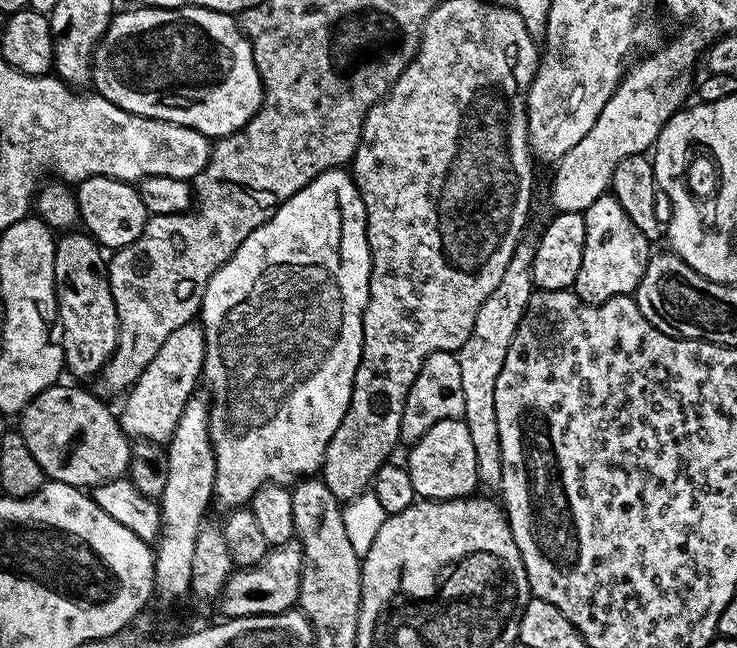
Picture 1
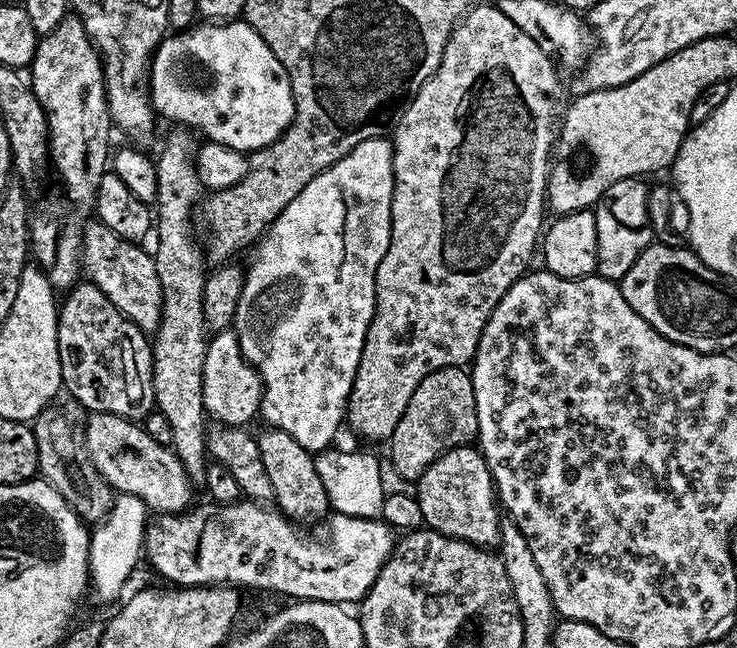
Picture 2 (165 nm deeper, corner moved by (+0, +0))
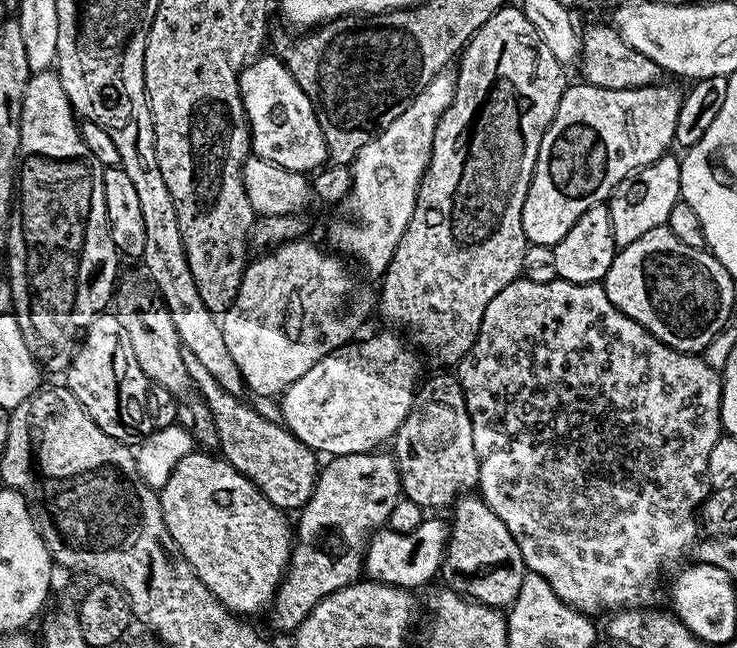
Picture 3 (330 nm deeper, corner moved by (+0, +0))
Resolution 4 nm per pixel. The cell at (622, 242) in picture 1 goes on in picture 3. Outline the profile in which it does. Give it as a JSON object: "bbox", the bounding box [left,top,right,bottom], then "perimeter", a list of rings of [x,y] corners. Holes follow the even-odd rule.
{"bbox":[607,154,680,248],"perimeter":[[[672,154],[660,156],[653,164],[648,164],[638,171],[632,172],[622,182],[618,182],[607,201],[610,214],[610,226],[614,234],[614,242],[620,248],[630,246],[642,234],[655,228],[663,228],[670,218],[670,210],[674,210],[674,202],[680,199],[680,160]]]}

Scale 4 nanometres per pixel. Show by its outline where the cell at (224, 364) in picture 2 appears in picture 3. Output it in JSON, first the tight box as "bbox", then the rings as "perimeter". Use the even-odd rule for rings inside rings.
{"bbox":[222,238,378,397],"perimeter":[[[308,238],[285,240],[283,244],[257,255],[260,257],[245,267],[236,301],[223,313],[222,327],[230,358],[234,358],[234,366],[238,366],[249,393],[252,391],[256,396],[279,397],[295,380],[302,378],[302,374],[306,374],[314,362],[338,350],[343,344],[353,343],[358,336],[356,331],[377,307],[378,296],[373,285],[371,288],[355,280],[348,273],[347,266],[339,260],[341,257],[328,252],[311,244]]]}

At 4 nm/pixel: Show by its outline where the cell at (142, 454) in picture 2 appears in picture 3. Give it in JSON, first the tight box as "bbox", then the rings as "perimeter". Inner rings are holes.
{"bbox":[159,450,294,618],"perimeter":[[[194,450],[190,454],[186,454],[186,458],[182,458],[182,462],[178,462],[178,466],[174,466],[174,470],[170,474],[170,478],[166,482],[166,486],[159,489],[160,509],[164,515],[166,522],[166,530],[170,534],[170,538],[174,538],[174,542],[178,546],[178,550],[186,558],[186,562],[190,562],[190,566],[194,570],[194,574],[198,574],[198,578],[206,586],[206,590],[210,590],[210,594],[214,594],[214,598],[218,598],[222,606],[226,607],[232,613],[240,618],[252,618],[255,612],[260,612],[269,607],[272,601],[276,599],[276,591],[280,589],[280,582],[284,579],[284,573],[288,571],[288,562],[292,559],[292,546],[294,543],[294,528],[288,520],[285,513],[278,506],[274,506],[270,502],[270,498],[266,498],[266,494],[262,494],[262,490],[258,490],[254,486],[254,482],[250,482],[250,478],[246,478],[242,474],[238,474],[238,470],[234,470],[234,466],[230,466],[230,462],[226,462],[219,455],[213,454],[211,451]]]}

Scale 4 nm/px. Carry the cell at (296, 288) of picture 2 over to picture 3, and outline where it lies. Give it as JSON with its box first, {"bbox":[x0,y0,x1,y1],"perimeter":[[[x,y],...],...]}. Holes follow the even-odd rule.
{"bbox":[328,71,455,278],"perimeter":[[[455,71],[438,73],[430,86],[426,86],[426,90],[422,90],[422,94],[418,94],[410,106],[406,106],[406,111],[398,114],[398,118],[394,118],[386,130],[366,142],[366,146],[362,146],[362,150],[358,150],[352,159],[352,189],[348,191],[346,205],[356,215],[356,220],[334,221],[328,236],[332,239],[333,249],[341,248],[336,250],[357,256],[376,278],[383,277],[388,263],[394,258],[394,250],[402,234],[406,234],[406,226],[414,214],[418,186],[430,162],[434,130],[438,130],[438,122],[450,106],[455,89]]]}

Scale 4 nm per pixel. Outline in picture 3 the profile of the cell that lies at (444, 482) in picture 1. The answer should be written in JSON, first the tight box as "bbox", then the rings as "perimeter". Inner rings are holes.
{"bbox":[442,494,526,610],"perimeter":[[[479,494],[461,495],[451,512],[448,550],[444,553],[446,567],[442,572],[443,583],[467,599],[477,600],[491,608],[508,610],[518,598],[526,573],[518,542],[510,530],[506,530],[506,522],[502,522],[502,518],[498,518],[498,514],[486,506]]]}

